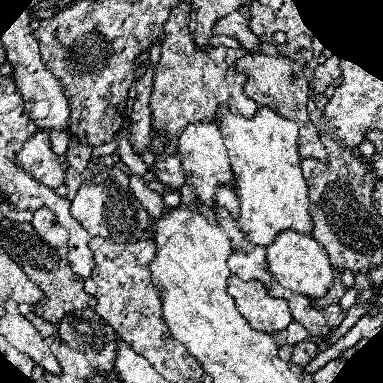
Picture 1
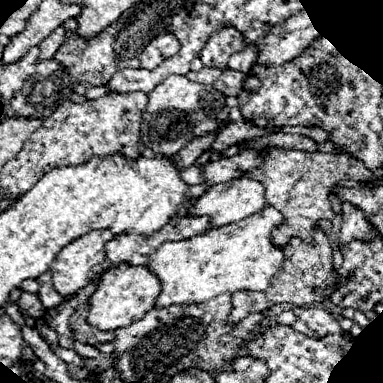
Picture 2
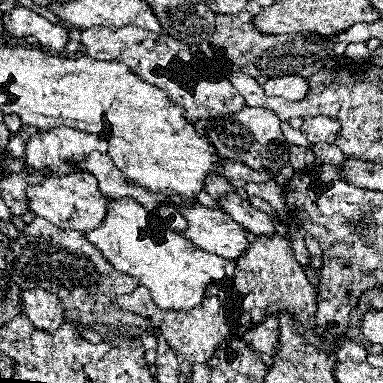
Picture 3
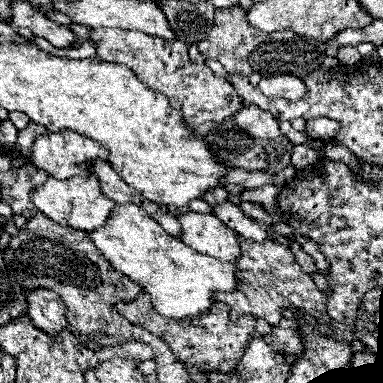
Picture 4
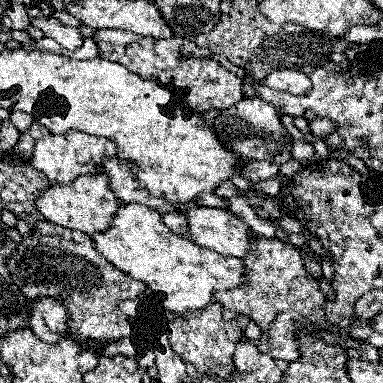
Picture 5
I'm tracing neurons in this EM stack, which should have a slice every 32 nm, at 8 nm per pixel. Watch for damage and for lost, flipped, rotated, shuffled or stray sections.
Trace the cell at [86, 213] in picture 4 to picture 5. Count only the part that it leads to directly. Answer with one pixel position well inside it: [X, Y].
[88, 206]

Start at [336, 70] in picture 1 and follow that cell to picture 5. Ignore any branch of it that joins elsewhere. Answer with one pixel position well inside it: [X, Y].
[54, 261]

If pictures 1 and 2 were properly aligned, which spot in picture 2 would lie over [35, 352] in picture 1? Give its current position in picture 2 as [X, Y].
[21, 38]

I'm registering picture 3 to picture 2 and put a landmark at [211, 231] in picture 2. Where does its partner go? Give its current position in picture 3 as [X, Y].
[175, 232]

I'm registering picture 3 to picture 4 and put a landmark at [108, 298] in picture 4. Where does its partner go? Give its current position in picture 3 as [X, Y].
[110, 295]

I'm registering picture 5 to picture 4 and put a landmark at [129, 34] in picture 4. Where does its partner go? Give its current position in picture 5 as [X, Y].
[119, 33]

